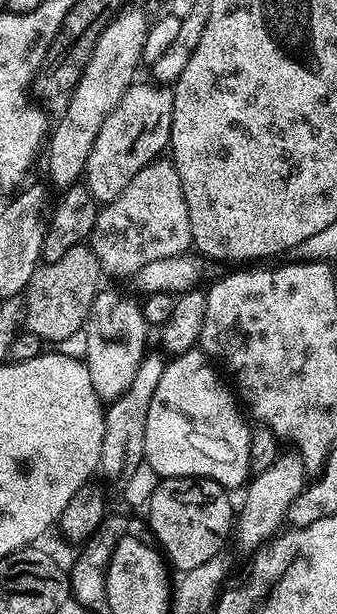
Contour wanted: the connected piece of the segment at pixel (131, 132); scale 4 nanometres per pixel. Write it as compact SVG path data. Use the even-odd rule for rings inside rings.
M136 82L127 90L125 97L105 117L97 141L93 141L93 153L89 153L85 185L95 202L102 205L111 203L145 169L145 165L160 158L171 142L171 118L173 117L172 88L167 85L150 85Z

